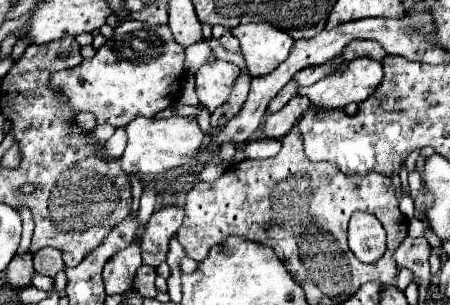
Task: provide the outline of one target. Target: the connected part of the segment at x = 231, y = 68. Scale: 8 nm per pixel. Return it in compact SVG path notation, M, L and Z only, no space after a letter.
M213 61L199 67L195 73L195 89L199 101L209 109L209 113L227 101L237 71L239 67L227 61Z

